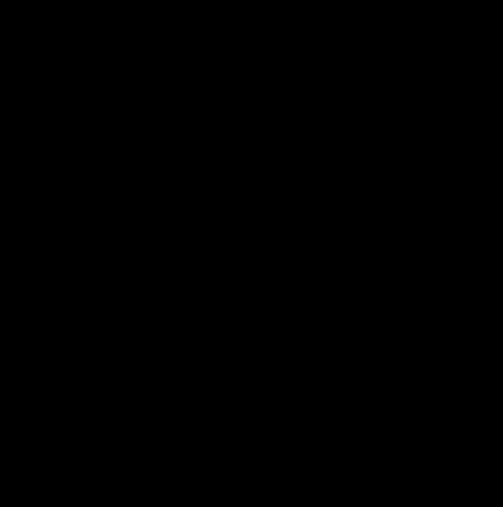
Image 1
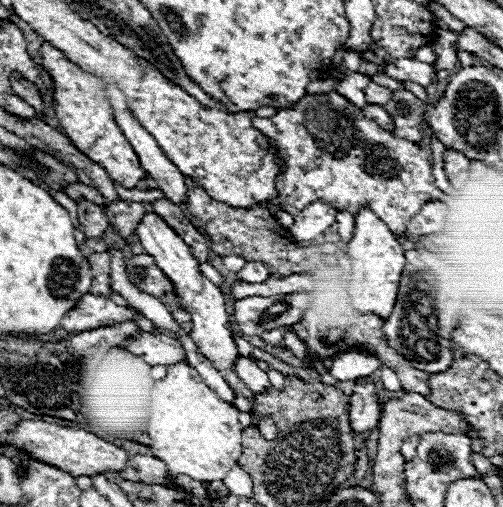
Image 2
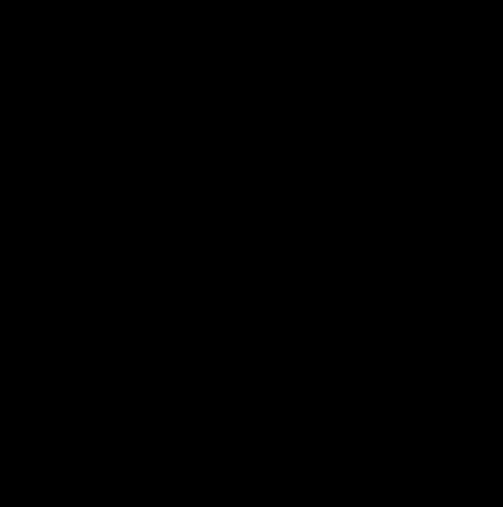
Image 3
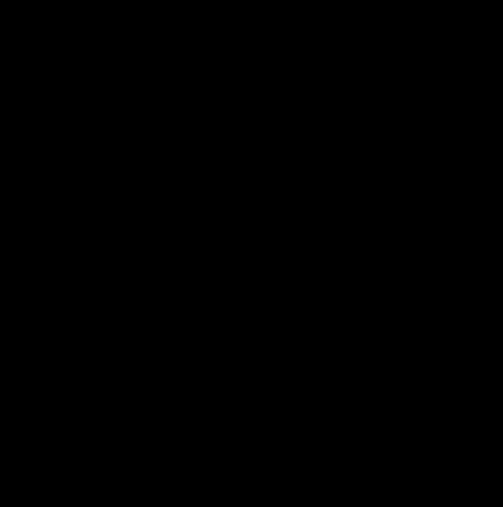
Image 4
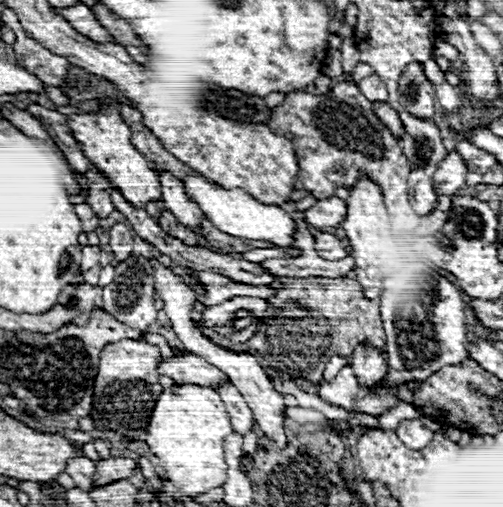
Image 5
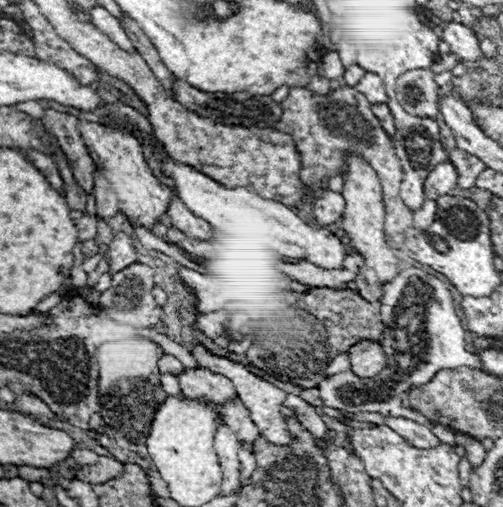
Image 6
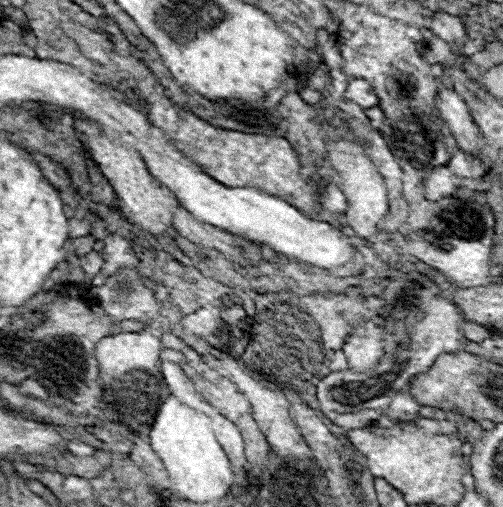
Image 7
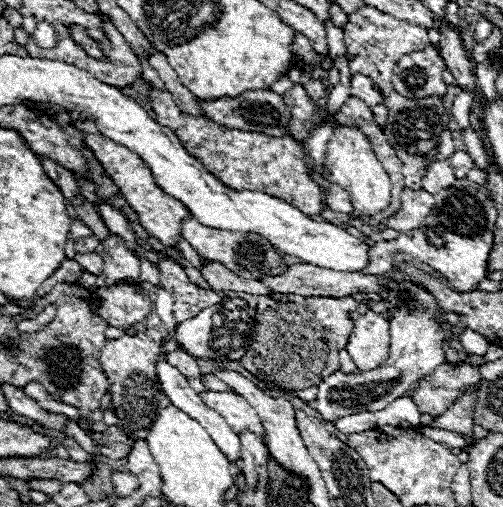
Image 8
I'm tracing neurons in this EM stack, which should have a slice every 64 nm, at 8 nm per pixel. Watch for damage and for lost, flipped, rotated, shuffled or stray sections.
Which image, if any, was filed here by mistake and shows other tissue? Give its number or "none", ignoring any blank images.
none

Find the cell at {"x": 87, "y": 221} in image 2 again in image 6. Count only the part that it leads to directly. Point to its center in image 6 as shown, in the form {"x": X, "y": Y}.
{"x": 108, "y": 202}

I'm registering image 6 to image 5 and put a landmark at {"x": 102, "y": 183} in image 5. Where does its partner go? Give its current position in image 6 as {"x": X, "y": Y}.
{"x": 104, "y": 192}

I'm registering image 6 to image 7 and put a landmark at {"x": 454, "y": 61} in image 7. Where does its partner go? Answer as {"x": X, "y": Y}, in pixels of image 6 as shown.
{"x": 464, "y": 72}

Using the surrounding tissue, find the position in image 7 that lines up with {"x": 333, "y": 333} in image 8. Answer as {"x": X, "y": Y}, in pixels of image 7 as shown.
{"x": 328, "y": 334}

